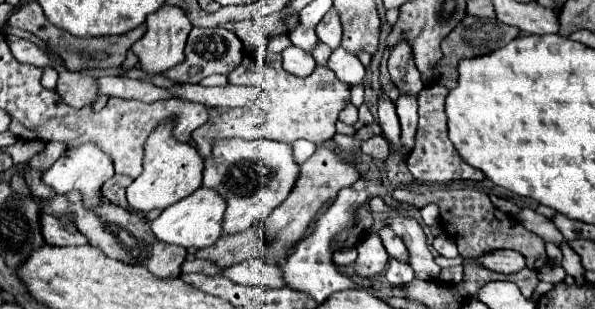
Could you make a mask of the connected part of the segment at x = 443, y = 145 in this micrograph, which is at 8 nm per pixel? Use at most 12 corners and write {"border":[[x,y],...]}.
{"border":[[446,87],[420,91],[420,123],[406,159],[418,181],[482,181],[448,139]]}

